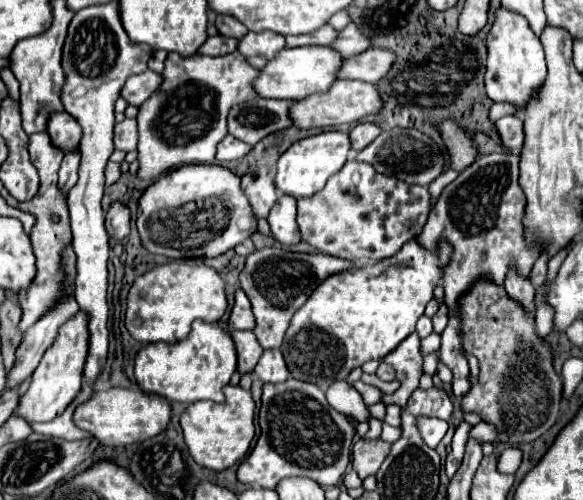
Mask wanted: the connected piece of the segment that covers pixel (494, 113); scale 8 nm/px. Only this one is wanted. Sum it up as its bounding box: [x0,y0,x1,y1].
[489,103,515,123]

